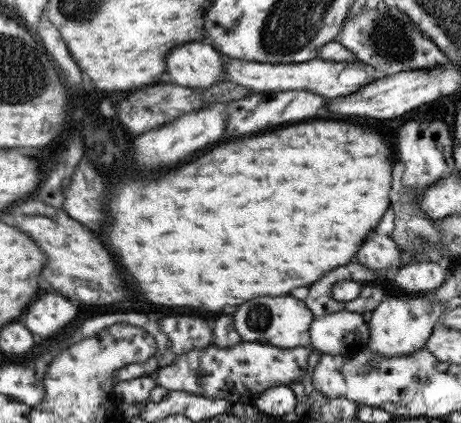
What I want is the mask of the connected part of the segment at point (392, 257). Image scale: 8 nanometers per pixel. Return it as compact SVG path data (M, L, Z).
M372 231L364 239L364 243L360 245L360 251L356 255L364 267L379 273L378 281L380 281L381 271L389 271L392 267L399 266L401 253L394 238L384 237L384 235Z

